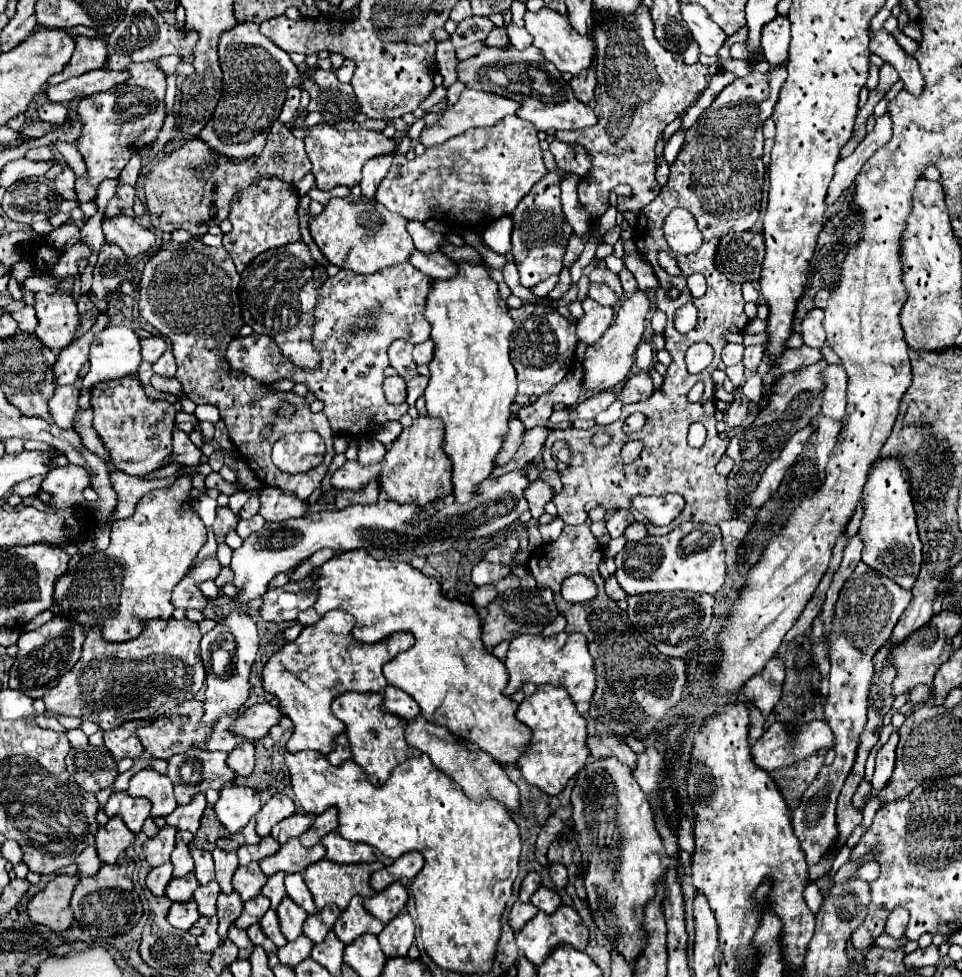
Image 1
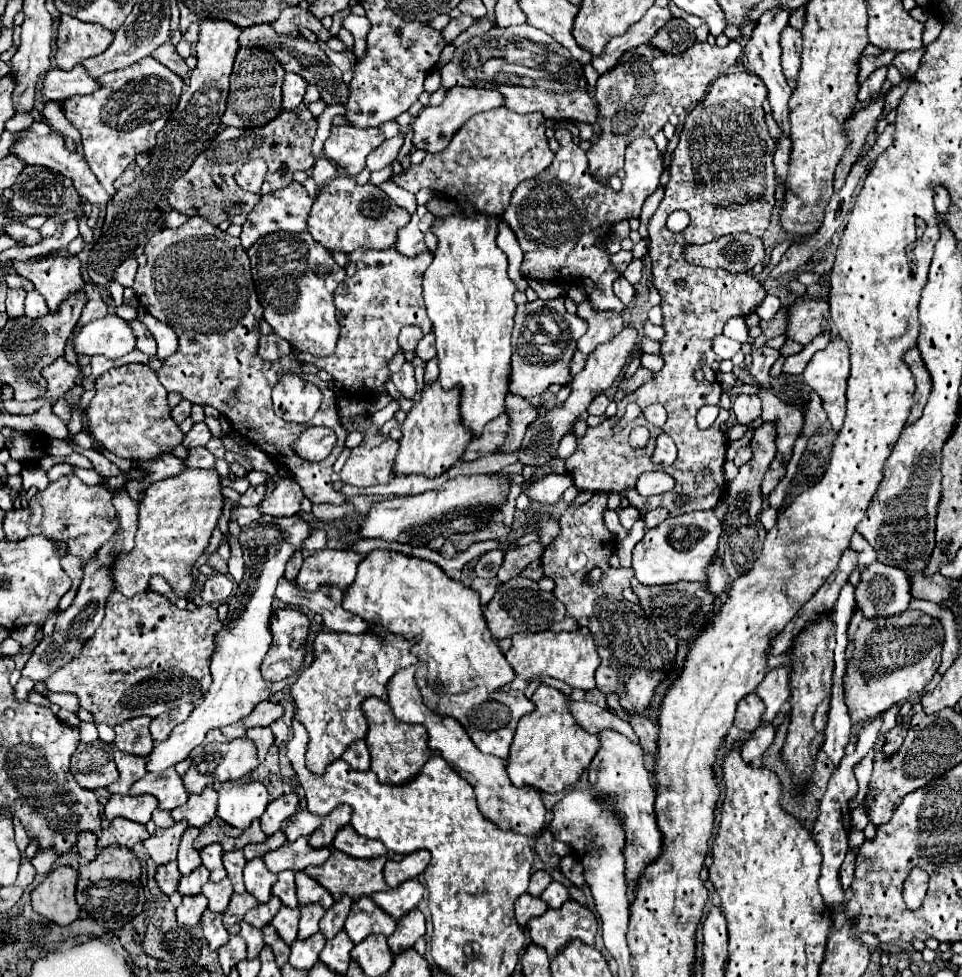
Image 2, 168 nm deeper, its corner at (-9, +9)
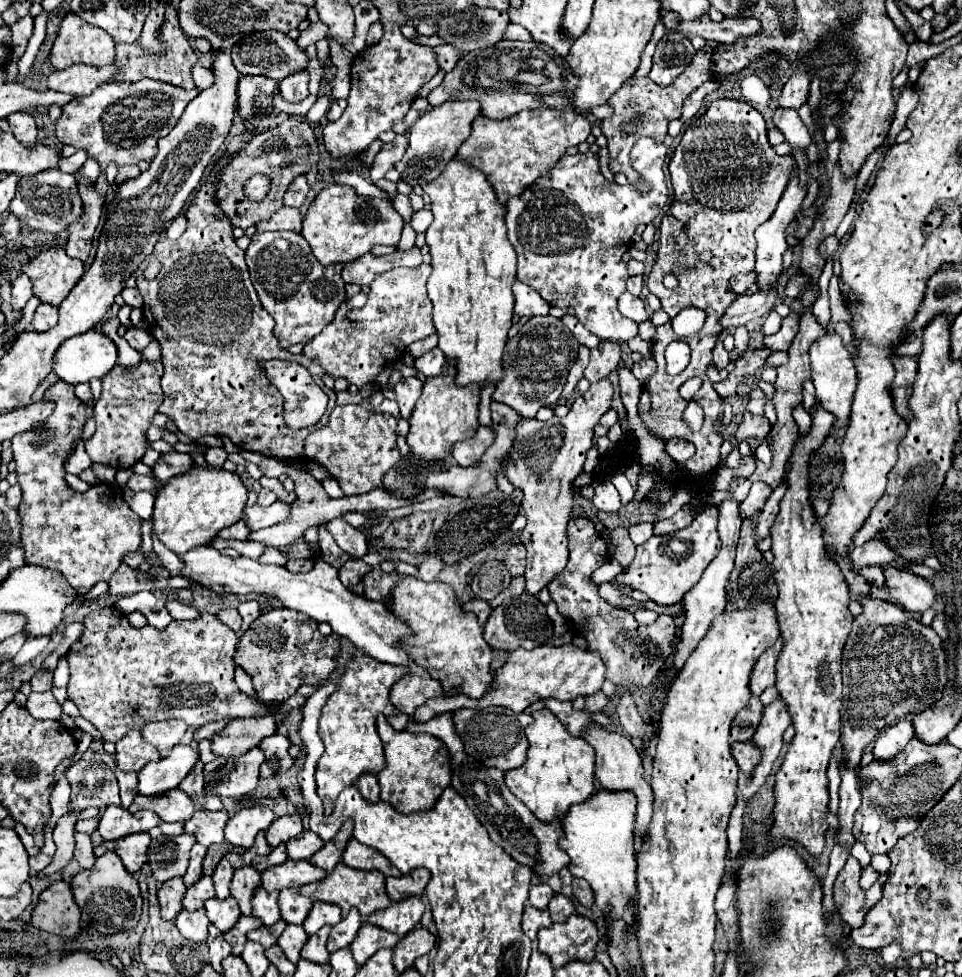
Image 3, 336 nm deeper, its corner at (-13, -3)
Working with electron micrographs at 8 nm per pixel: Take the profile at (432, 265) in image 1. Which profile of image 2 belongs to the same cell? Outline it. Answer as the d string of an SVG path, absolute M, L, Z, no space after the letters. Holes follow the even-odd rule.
M411 214L411 220L405 228L401 228L399 236L397 236L397 250L405 256L417 256L419 252L425 252L427 246L423 242L423 234L417 228L419 216Z

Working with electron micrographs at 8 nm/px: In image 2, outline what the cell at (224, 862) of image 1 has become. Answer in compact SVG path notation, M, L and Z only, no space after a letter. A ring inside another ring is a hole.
M241 850L237 852L227 852L223 856L223 864L225 864L225 870L227 870L227 876L229 880L233 882L233 888L237 894L243 894L245 892L245 884L243 884L243 866L245 866L245 856Z

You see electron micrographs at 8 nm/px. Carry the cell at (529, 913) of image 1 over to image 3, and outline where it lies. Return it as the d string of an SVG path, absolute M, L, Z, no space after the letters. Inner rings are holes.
M531 904L525 906L525 914L523 914L523 932L535 942L537 940L537 930L539 928L549 928L553 924L551 916L547 910L537 910Z

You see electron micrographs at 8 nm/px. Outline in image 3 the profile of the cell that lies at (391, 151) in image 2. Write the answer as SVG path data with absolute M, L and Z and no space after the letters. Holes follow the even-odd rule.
M397 134L397 138L393 142L383 144L383 148L377 152L373 166L371 166L371 182L381 180L387 174L387 170L391 170L403 158L405 150L407 150L405 134Z

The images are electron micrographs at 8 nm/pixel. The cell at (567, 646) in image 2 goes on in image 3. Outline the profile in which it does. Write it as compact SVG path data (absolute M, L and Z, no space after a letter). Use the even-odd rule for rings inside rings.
M545 644L533 650L519 648L511 652L507 664L495 672L493 690L487 692L481 700L471 700L463 694L433 698L415 710L415 718L419 722L425 722L431 716L443 712L455 712L459 708L487 708L487 706L505 706L511 708L513 712L523 712L529 704L537 700L545 700L549 696L557 700L575 700L579 696L593 696L601 690L603 680L605 680L605 664L597 656L597 652L577 648L575 644L563 644L563 646Z

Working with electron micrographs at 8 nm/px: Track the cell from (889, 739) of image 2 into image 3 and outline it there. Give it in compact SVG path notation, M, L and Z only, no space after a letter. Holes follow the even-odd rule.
M899 720L899 724L885 728L873 746L875 760L893 760L893 756L897 756L897 752L901 752L911 738L913 724L909 720Z

